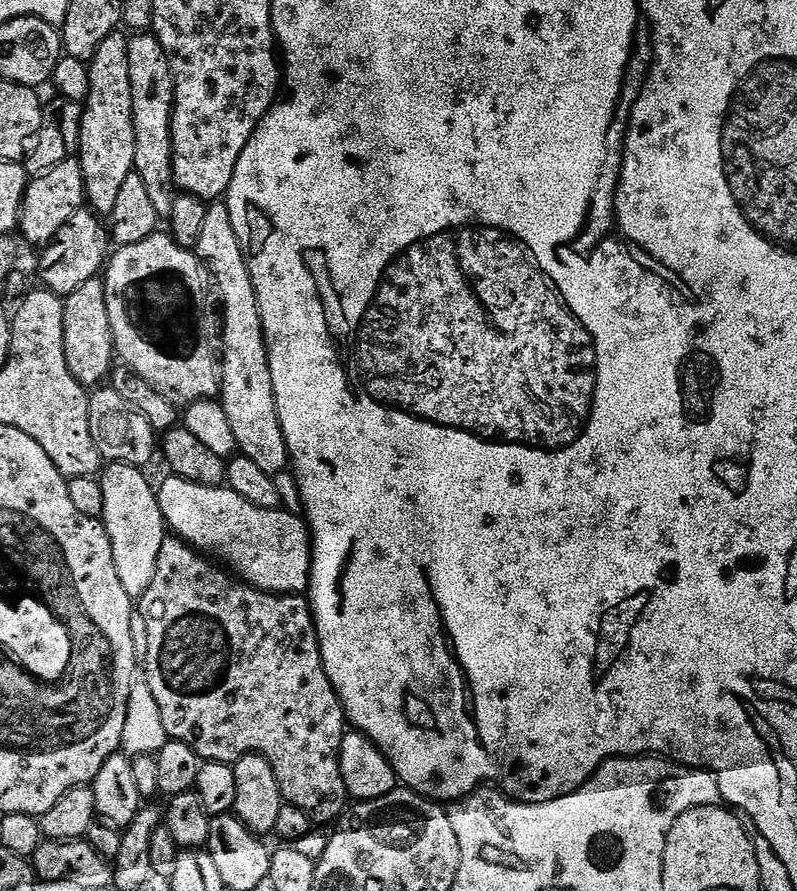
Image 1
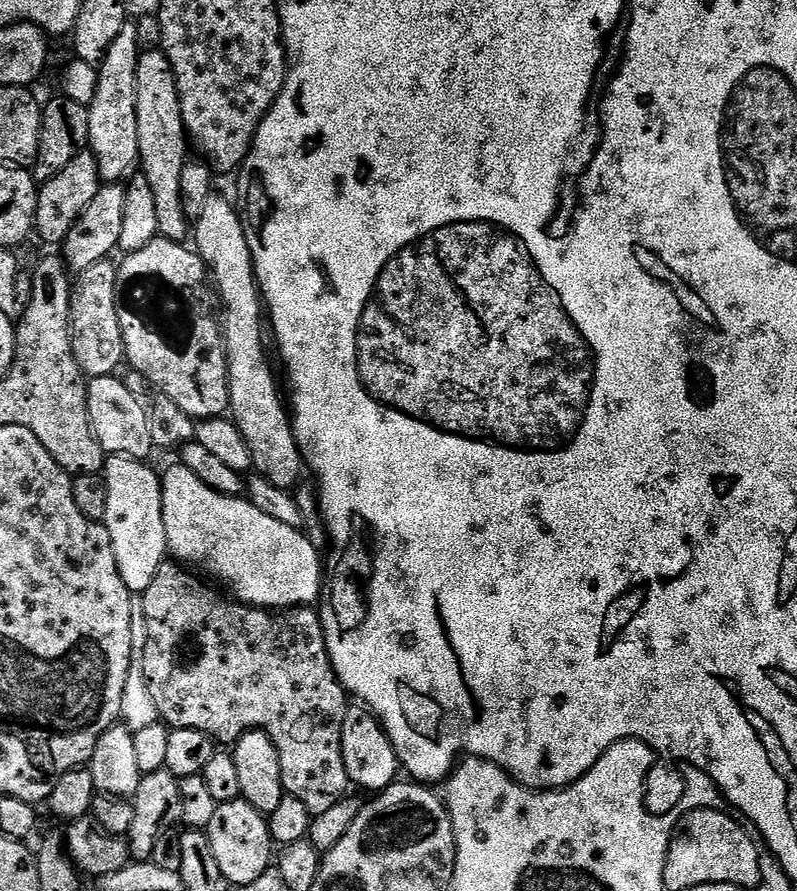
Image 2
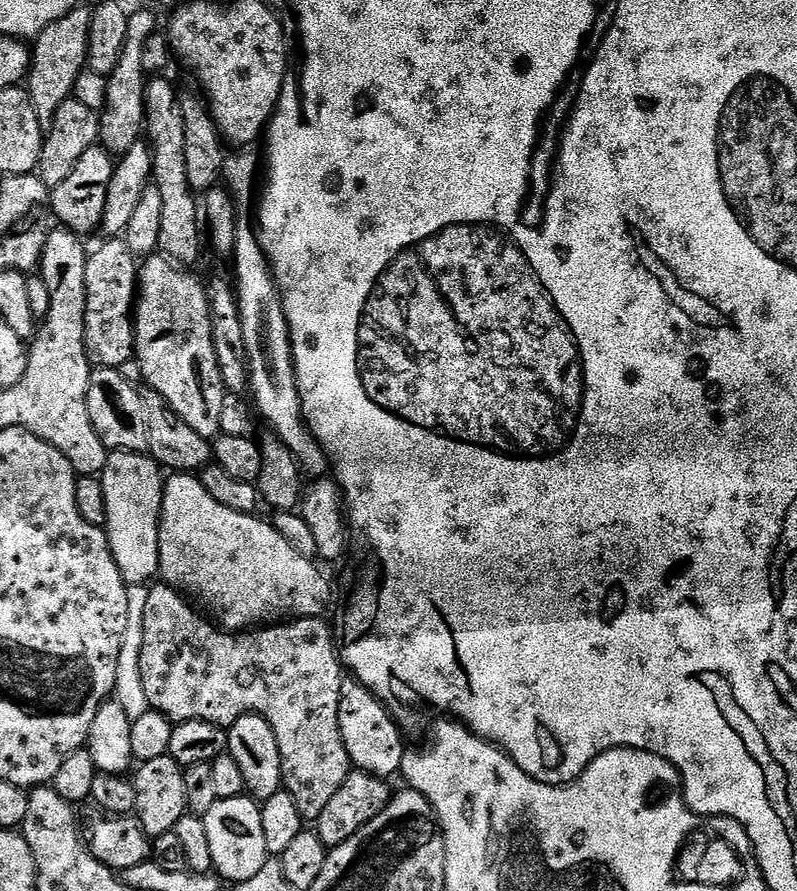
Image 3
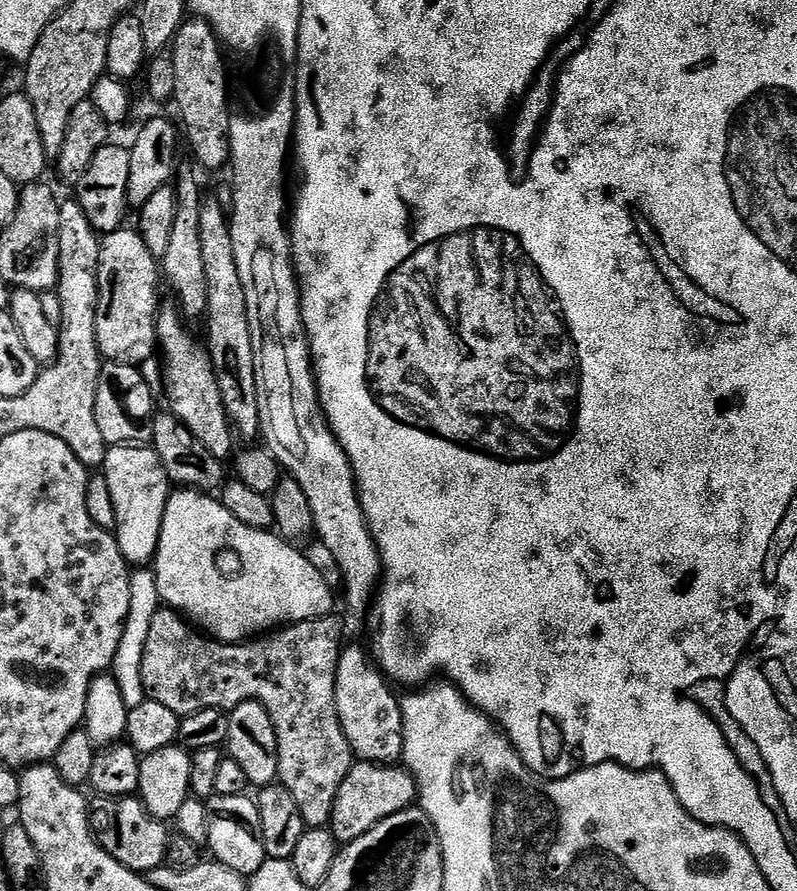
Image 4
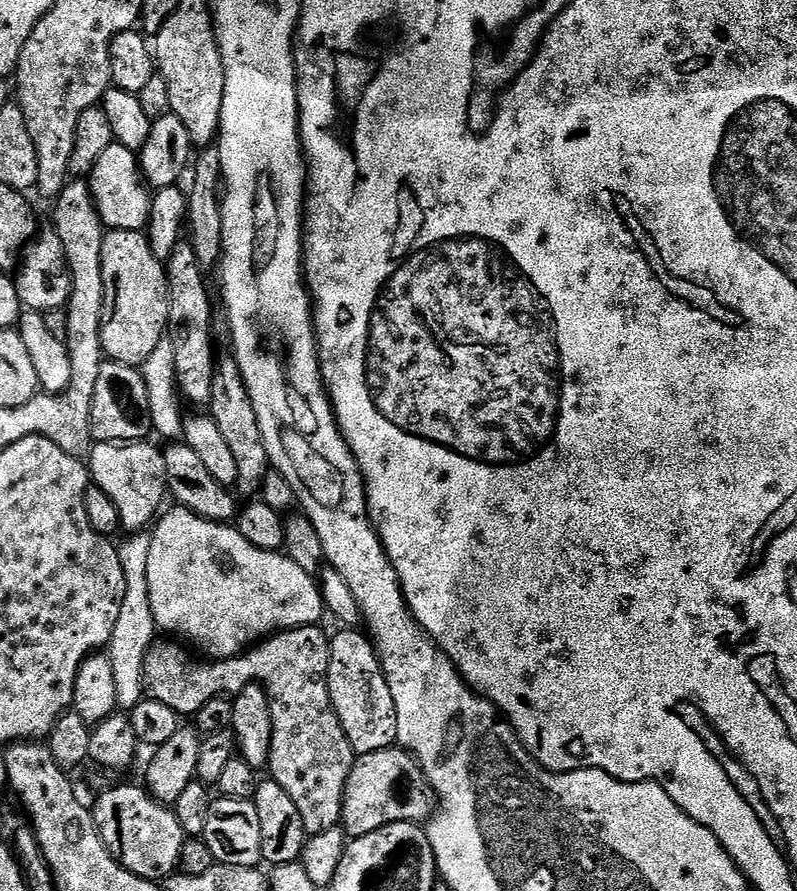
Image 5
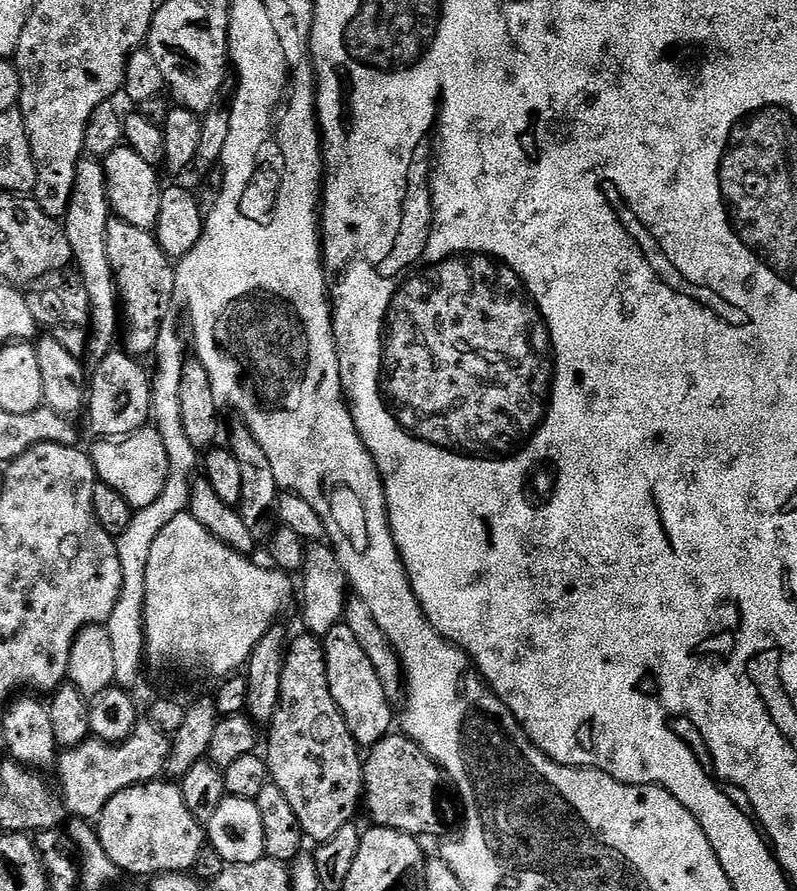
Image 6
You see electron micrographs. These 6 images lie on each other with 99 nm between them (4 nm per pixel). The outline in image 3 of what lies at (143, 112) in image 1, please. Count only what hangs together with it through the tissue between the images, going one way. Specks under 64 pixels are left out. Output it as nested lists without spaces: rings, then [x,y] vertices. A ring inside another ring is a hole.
[[[168,78],[149,79],[144,90],[146,140],[152,150],[151,183],[158,186],[158,194],[162,198],[162,231],[158,234],[159,251],[181,266],[196,266],[192,264],[200,260],[202,212],[186,178],[184,119],[180,109],[178,88],[164,79]]]

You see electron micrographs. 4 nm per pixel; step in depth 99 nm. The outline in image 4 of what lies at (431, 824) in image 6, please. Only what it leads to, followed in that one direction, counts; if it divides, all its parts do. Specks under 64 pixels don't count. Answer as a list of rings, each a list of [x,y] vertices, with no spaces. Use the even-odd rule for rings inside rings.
[[[353,763],[350,774],[338,786],[338,798],[334,798],[334,810],[330,821],[332,837],[343,846],[362,838],[378,822],[413,807],[418,800],[416,779],[403,766],[391,764]]]

